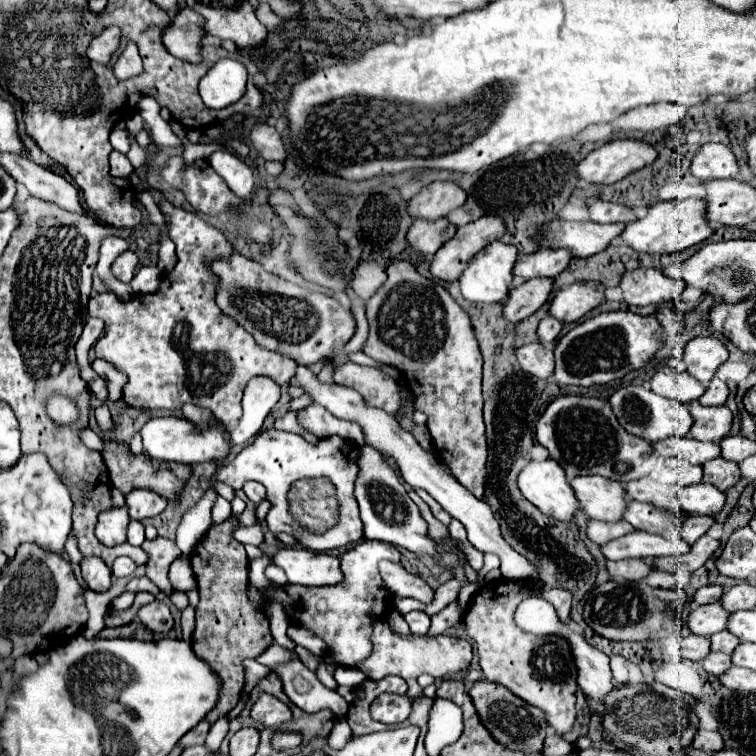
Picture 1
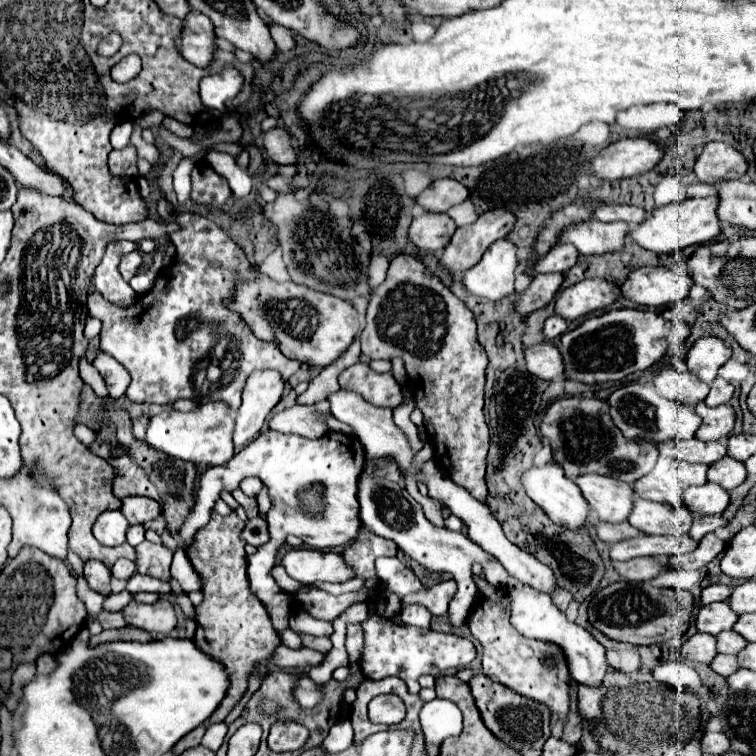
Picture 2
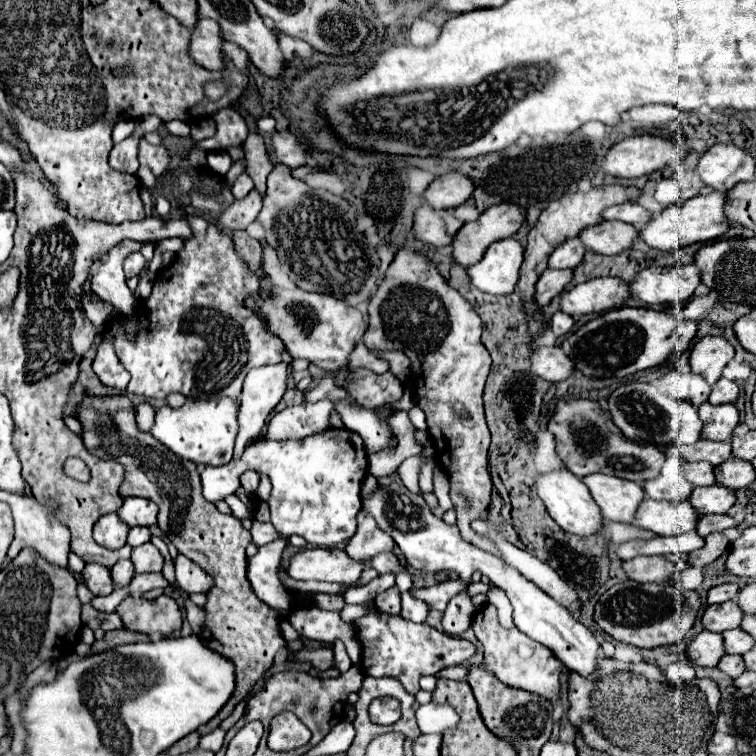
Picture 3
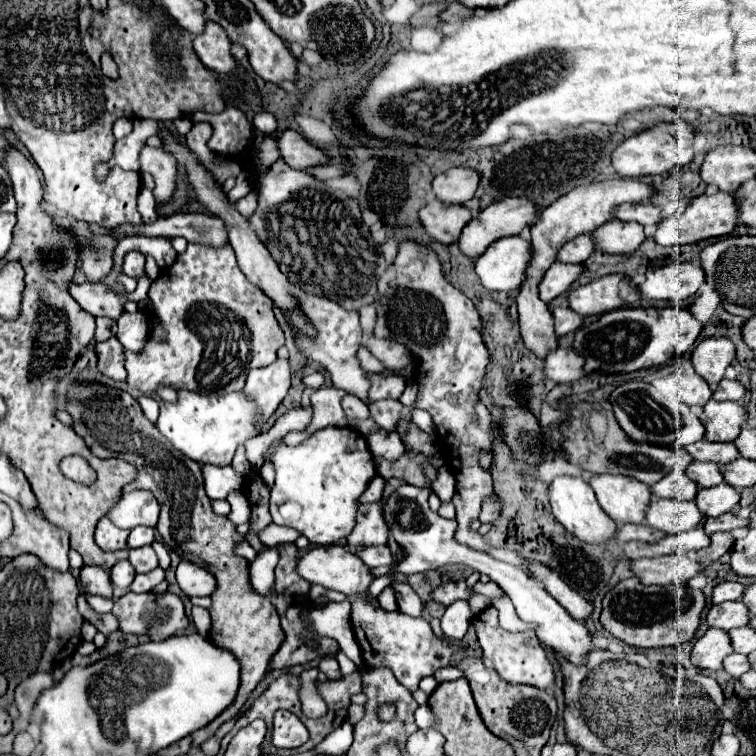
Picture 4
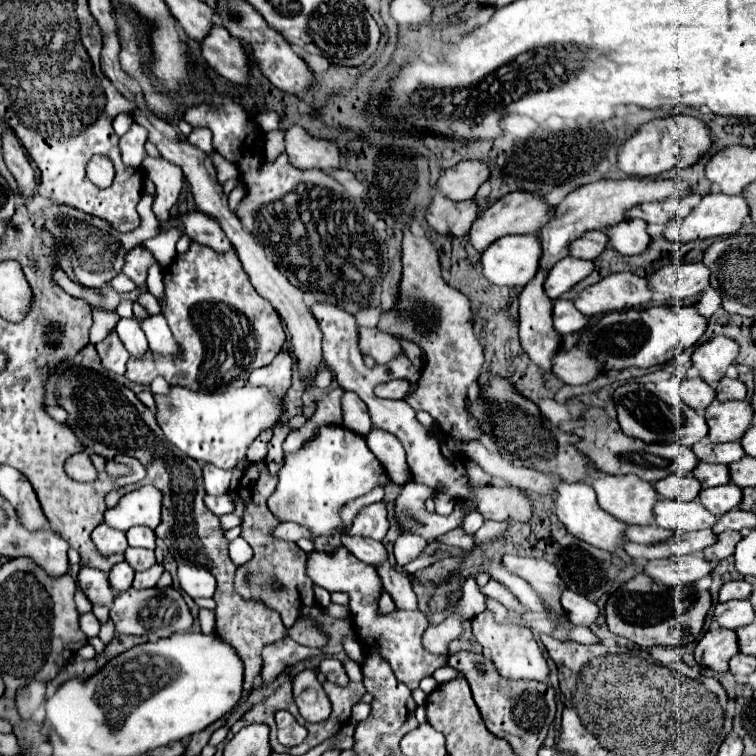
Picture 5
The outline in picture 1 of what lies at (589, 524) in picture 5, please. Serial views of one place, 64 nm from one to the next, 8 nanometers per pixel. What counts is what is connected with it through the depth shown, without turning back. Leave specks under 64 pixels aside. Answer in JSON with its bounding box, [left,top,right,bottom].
[518,460,578,520]

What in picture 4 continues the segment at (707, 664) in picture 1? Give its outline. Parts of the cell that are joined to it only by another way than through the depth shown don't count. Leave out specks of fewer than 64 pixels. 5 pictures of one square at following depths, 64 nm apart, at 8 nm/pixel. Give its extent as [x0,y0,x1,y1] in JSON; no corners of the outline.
[724,654,750,678]

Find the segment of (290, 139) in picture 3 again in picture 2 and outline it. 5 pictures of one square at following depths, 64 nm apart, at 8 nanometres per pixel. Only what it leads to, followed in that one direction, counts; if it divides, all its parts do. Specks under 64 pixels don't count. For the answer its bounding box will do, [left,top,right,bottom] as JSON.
[264,128,296,164]

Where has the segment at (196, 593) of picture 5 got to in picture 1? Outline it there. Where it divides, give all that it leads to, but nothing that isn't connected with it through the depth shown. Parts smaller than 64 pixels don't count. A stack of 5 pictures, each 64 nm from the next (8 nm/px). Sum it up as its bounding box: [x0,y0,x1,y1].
[168,558,196,592]

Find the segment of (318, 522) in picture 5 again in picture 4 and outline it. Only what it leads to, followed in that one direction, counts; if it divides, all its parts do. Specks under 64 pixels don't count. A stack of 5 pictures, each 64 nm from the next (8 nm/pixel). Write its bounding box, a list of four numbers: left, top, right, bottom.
[264,426,376,544]

